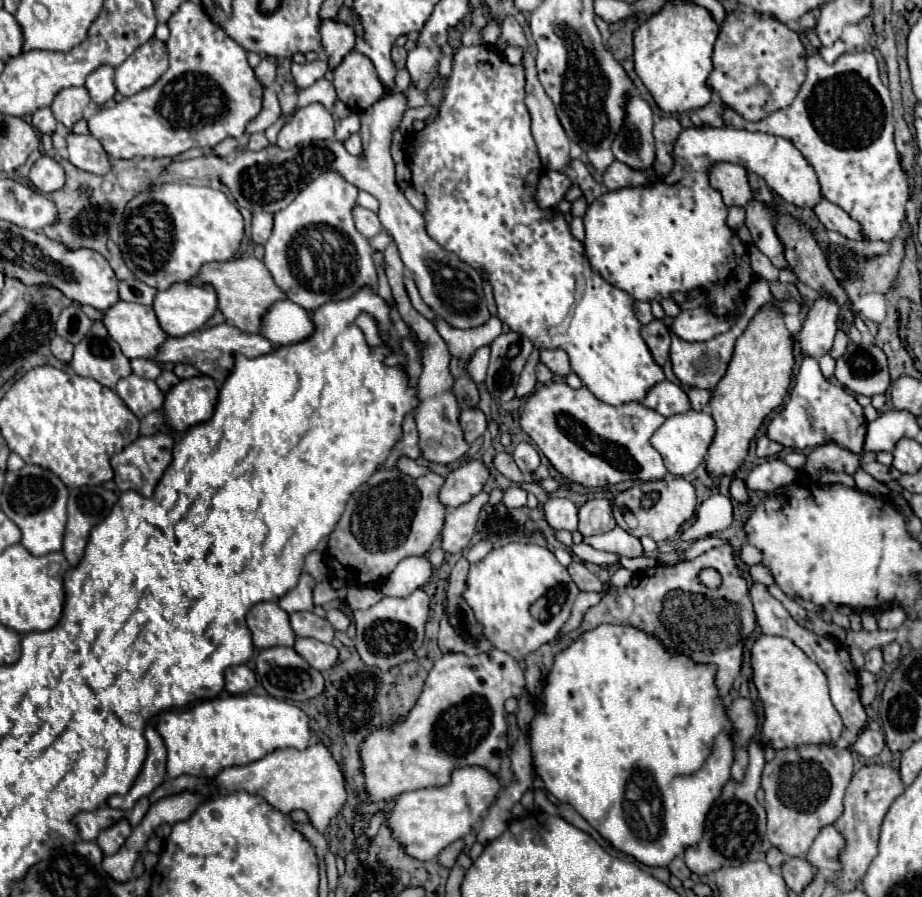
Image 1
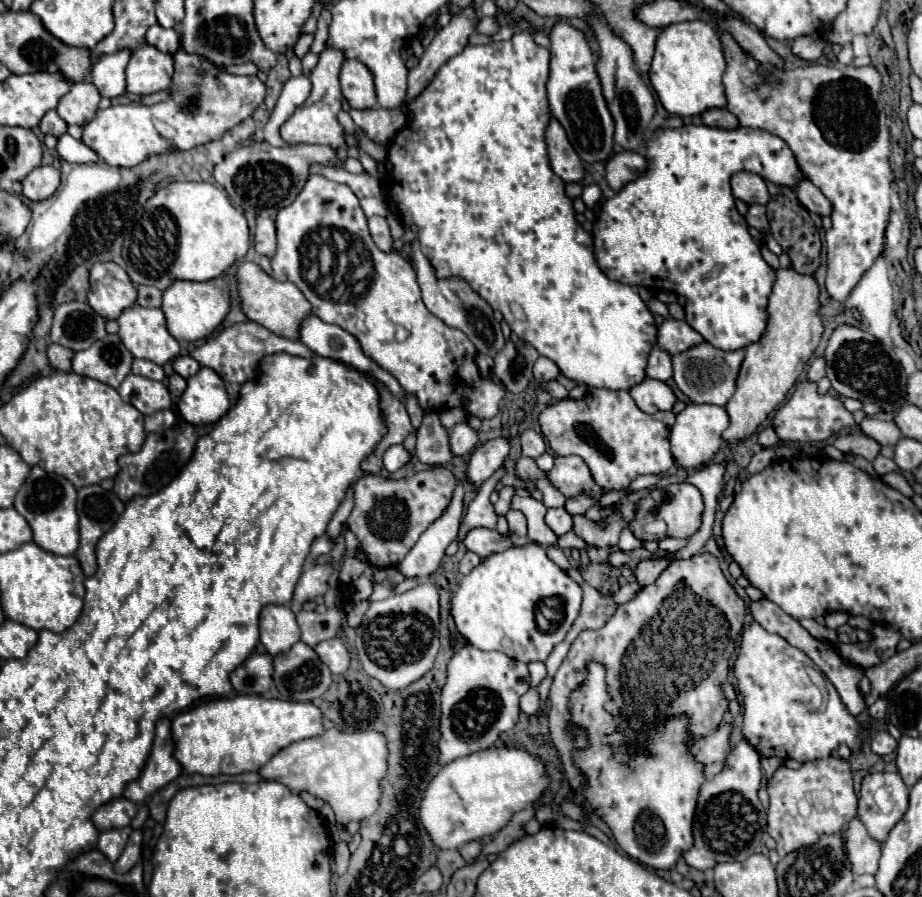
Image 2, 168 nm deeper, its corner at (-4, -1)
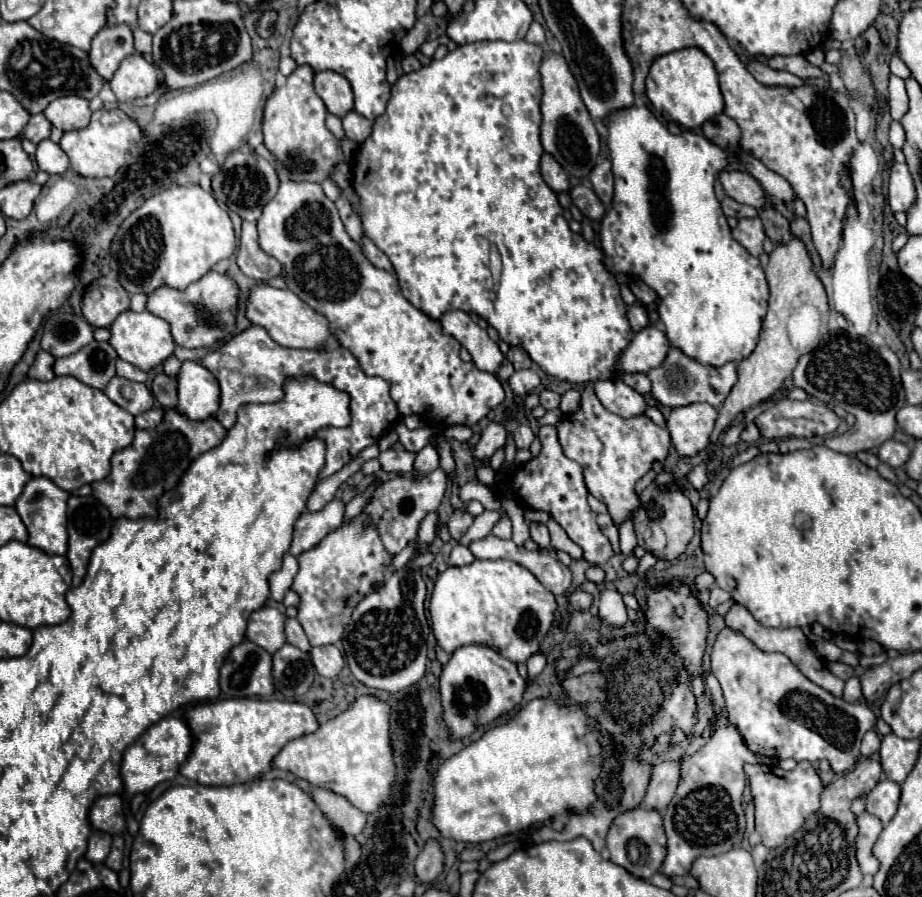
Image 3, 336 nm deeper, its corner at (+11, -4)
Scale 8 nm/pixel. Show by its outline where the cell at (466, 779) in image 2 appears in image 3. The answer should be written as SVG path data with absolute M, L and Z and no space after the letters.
M545 699L531 701L511 717L511 723L489 729L481 739L449 757L437 769L433 779L431 823L445 839L483 843L507 833L521 831L559 813L585 813L585 809L593 803L593 781L599 777L603 761L597 735L589 727L591 723L593 721L577 705L559 707Z

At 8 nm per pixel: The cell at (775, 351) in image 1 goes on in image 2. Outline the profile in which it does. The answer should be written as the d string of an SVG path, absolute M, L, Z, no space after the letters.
M792 266L778 270L768 302L768 314L768 328L758 342L746 348L736 392L726 404L730 426L724 430L722 438L730 444L748 438L758 424L764 422L766 416L786 398L788 390L796 384L800 372L820 344L824 324L820 316L820 290L816 278L810 274L796 274Z

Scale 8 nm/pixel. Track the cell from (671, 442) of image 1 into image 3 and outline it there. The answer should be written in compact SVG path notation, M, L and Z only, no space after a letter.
M691 403L675 407L667 419L671 445L681 457L695 457L709 445L717 411L709 403Z

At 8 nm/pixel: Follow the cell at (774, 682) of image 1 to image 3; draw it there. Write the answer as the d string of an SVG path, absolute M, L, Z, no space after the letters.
M725 627L711 653L711 671L721 683L723 697L729 711L729 721L741 737L745 739L747 747L757 755L757 745L765 751L775 753L775 757L791 757L795 761L809 761L815 763L817 759L827 759L835 773L849 771L859 759L859 745L863 735L875 725L875 715L869 705L861 703L847 703L841 697L833 697L825 689L817 687L809 681L783 653L765 653L753 641L749 641L743 633Z

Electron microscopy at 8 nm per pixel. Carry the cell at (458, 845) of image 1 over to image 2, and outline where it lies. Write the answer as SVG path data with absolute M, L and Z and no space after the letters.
M468 842L468 844L464 844L464 846L460 848L460 854L462 854L462 858L464 858L468 864L472 864L472 862L476 860L476 856L480 854L480 850L482 850L480 842Z

